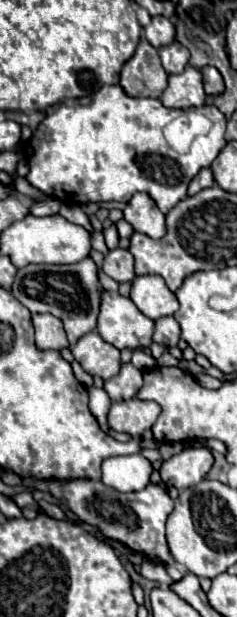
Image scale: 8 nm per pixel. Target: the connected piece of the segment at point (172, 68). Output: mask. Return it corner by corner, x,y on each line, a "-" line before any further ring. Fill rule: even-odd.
178,41
160,47
158,55
162,59
162,67
166,69
166,73
182,73
188,63
188,57
190,57
188,49
184,45
180,45

